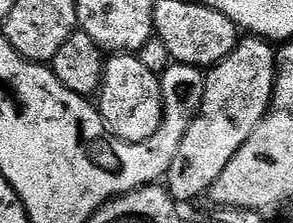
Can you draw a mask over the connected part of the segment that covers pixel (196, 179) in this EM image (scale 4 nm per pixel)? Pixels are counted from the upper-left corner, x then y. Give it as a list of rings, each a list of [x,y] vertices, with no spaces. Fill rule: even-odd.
[[[253,34],[239,39],[233,50],[205,73],[202,102],[164,177],[165,187],[175,202],[194,200],[217,185],[224,166],[266,117],[275,75],[275,49]]]

